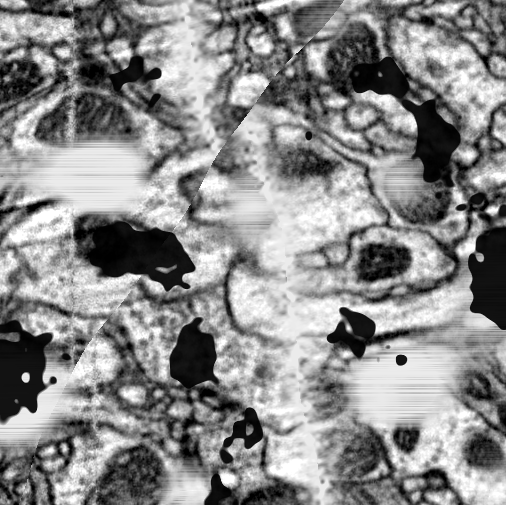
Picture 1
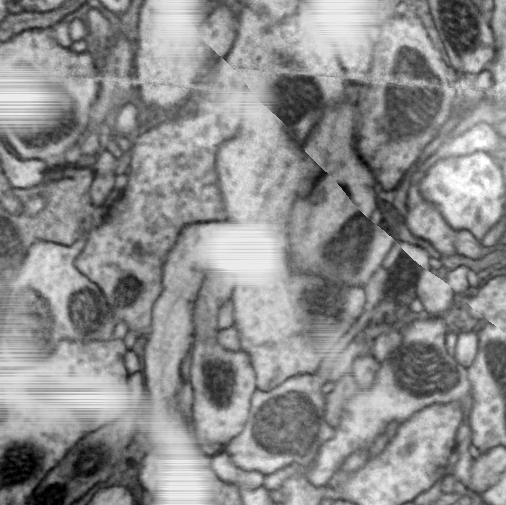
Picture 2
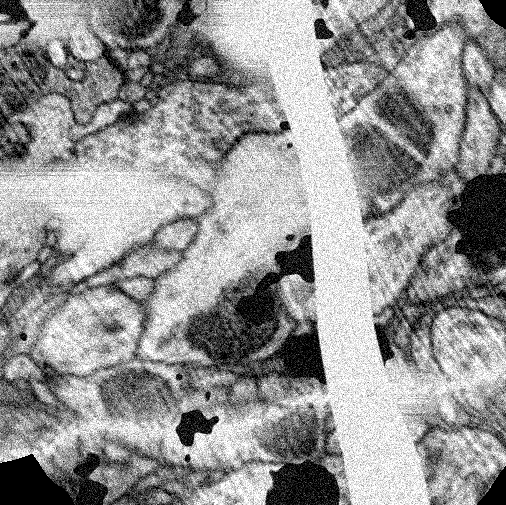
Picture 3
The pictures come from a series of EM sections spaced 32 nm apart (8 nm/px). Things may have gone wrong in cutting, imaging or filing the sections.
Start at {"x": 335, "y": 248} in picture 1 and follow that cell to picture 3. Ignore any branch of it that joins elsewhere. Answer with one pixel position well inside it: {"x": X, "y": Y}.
{"x": 138, "y": 287}

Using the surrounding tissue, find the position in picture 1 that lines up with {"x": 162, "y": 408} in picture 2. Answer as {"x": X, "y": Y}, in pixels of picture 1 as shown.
{"x": 414, "y": 315}

